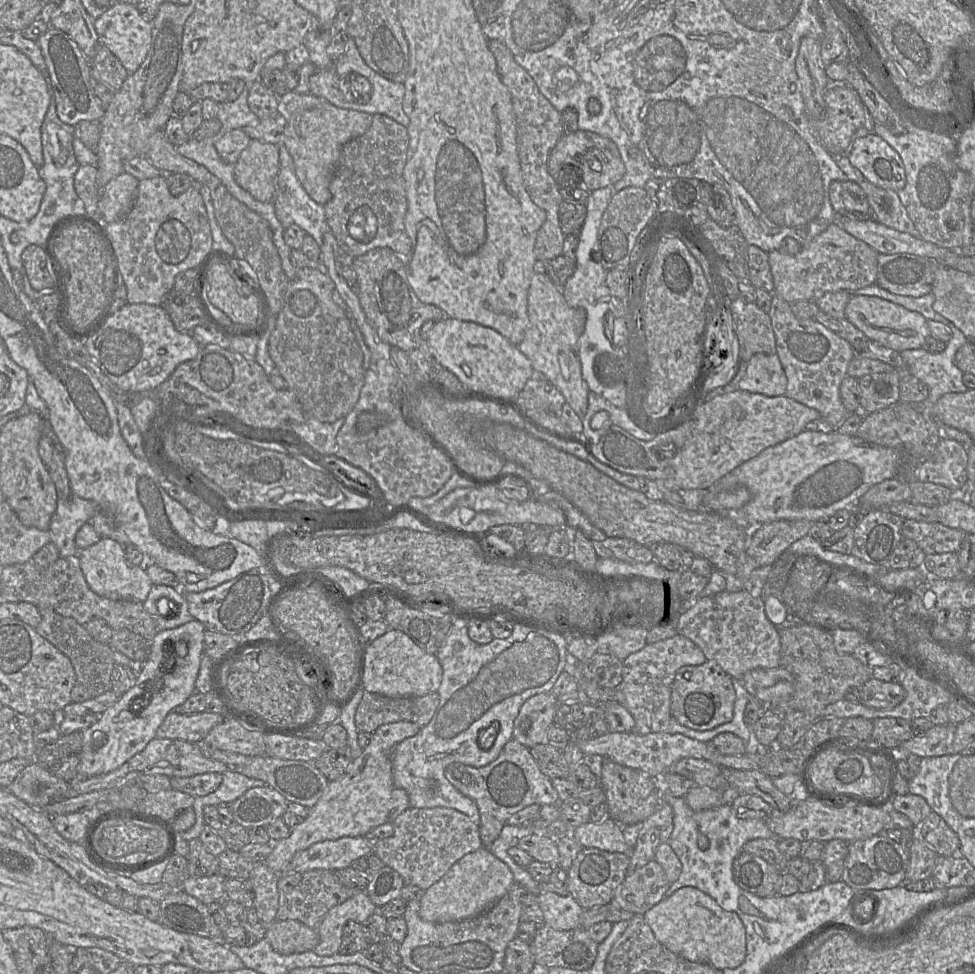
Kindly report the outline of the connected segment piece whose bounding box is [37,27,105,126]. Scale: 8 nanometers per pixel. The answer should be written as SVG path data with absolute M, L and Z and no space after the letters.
M49 27L37 43L43 54L53 87L58 118L65 124L75 126L81 121L99 122L105 107L94 94L90 85L91 67L76 42L65 32Z

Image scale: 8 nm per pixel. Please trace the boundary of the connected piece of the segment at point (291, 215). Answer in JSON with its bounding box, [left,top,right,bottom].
[275,146,330,246]

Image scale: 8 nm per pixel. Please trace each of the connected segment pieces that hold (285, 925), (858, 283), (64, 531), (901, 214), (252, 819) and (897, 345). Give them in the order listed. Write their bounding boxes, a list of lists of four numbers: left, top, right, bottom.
[[265,920,319,955],[768,223,878,303],[49,492,98,557],[858,179,920,237],[230,786,288,829],[845,296,931,352]]

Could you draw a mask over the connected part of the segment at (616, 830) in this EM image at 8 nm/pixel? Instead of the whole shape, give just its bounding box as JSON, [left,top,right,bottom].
[571,817,632,854]

